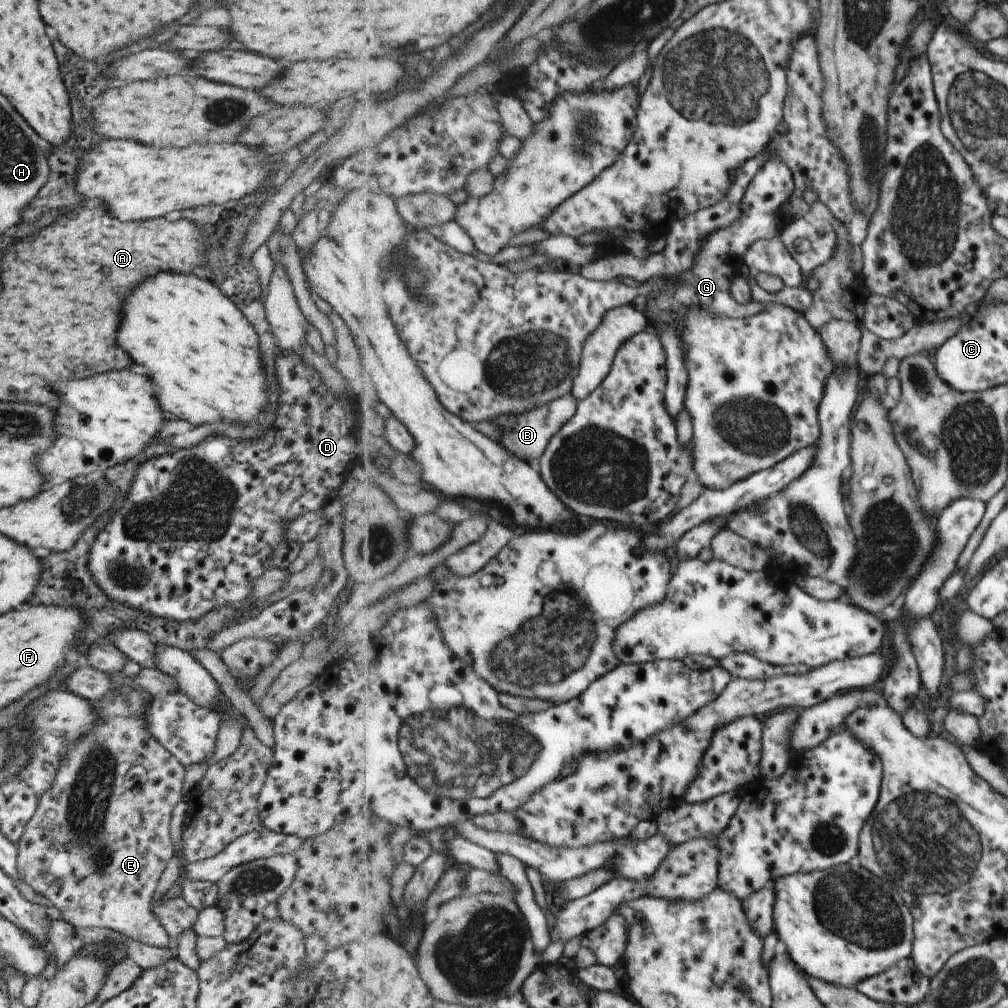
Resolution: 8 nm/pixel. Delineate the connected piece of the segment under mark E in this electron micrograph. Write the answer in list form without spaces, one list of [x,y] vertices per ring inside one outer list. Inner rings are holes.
[[[131,689],[129,692],[122,693],[117,691],[112,695],[105,695],[96,701],[87,700],[96,713],[95,723],[84,734],[81,735],[76,741],[73,741],[67,748],[66,753],[60,758],[58,762],[53,782],[50,787],[36,800],[36,807],[34,813],[29,817],[29,820],[24,824],[23,834],[20,836],[16,844],[16,869],[18,872],[19,880],[22,880],[31,886],[31,890],[39,896],[43,896],[45,900],[51,902],[53,908],[59,910],[61,919],[68,922],[74,929],[77,927],[97,927],[97,928],[110,928],[111,930],[123,933],[125,936],[131,937],[133,940],[154,946],[154,947],[167,947],[170,940],[165,929],[161,926],[159,919],[154,916],[151,902],[152,896],[156,890],[156,884],[160,879],[166,862],[171,858],[173,853],[172,838],[169,837],[169,821],[171,818],[171,810],[179,800],[183,799],[183,785],[184,768],[172,757],[165,748],[159,738],[153,738],[148,731],[148,722],[144,717],[144,709],[150,704],[151,697],[148,693],[141,695],[140,689]],[[131,768],[141,768],[147,770],[151,774],[151,788],[149,788],[149,780],[145,784],[145,780],[141,780],[141,790],[145,790],[145,806],[141,806],[141,818],[143,820],[103,820],[103,818],[111,818],[115,814],[115,806],[107,806],[107,798],[113,792],[111,784],[119,784],[121,776],[131,770]]]

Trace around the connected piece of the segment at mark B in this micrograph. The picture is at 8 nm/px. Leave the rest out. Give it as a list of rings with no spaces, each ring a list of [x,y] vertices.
[[[571,392],[563,396],[563,398],[556,398],[546,405],[538,406],[535,410],[527,412],[527,414],[501,416],[499,420],[495,420],[495,424],[499,424],[501,430],[503,430],[501,444],[503,444],[507,450],[511,450],[511,452],[513,452],[517,458],[521,458],[521,460],[541,458],[541,456],[545,454],[549,442],[551,442],[559,430],[576,415],[578,404],[578,398]]]

